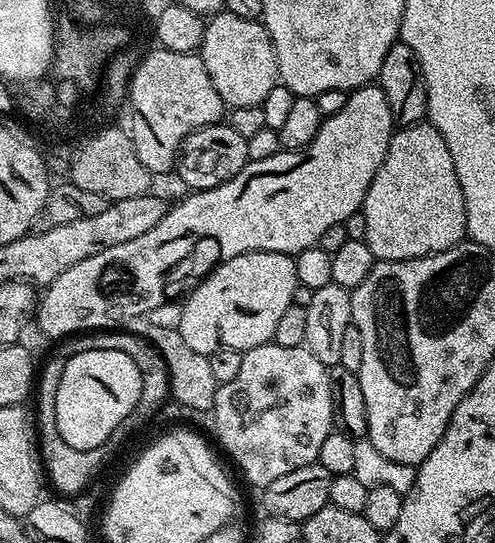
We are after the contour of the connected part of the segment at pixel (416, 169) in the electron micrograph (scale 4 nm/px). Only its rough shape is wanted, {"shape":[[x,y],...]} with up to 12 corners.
{"shape":[[438,129],[393,130],[362,210],[376,261],[465,238]]}

